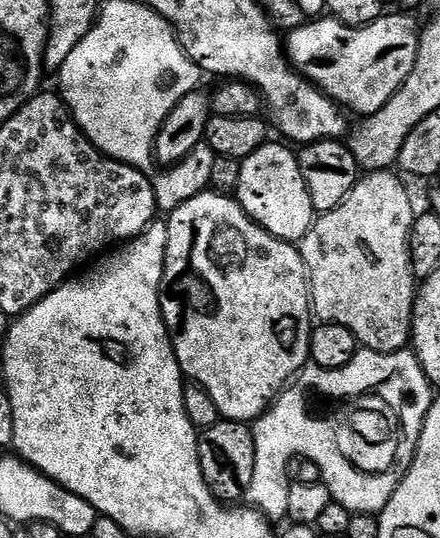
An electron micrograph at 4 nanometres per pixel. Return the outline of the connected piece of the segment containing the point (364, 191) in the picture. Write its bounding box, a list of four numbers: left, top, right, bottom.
[300,171,416,353]

